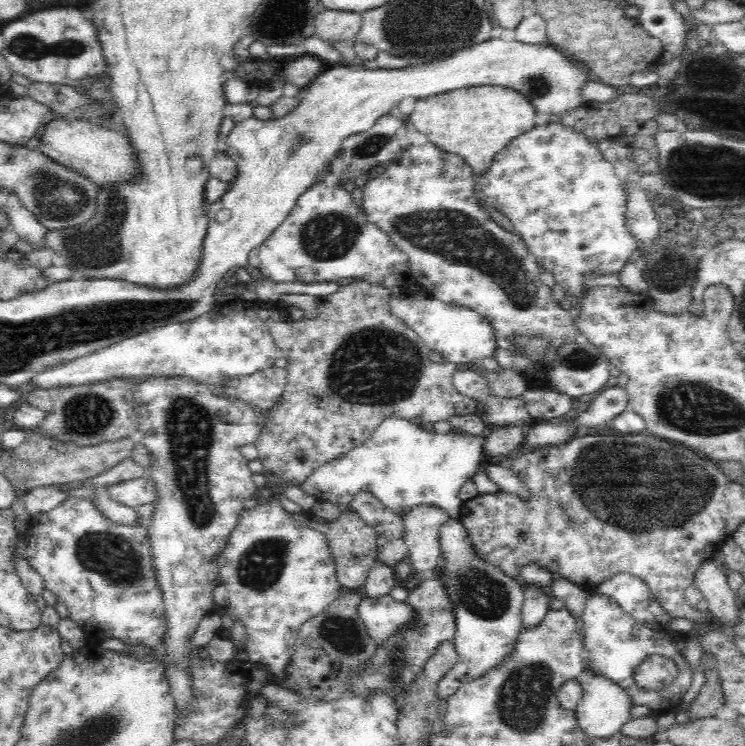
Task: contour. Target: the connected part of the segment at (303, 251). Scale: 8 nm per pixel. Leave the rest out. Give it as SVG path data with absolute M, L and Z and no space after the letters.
M324 181L317 182L303 192L292 208L290 215L282 220L273 234L262 242L253 252L250 252L244 268L258 270L258 274L276 283L281 282L335 282L344 278L356 278L392 290L399 289L408 276L408 258L401 252L382 230L371 224L361 214L358 205L352 201L352 193L344 189L342 184L329 185Z

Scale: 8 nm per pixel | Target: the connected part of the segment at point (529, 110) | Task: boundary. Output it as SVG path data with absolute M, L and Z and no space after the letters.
M500 86L461 88L417 100L406 119L426 136L428 142L444 152L459 156L480 179L491 166L494 155L513 138L534 128L535 108L514 89Z

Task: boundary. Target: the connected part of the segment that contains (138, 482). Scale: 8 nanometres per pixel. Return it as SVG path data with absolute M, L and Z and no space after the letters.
M147 476L127 480L104 488L110 500L137 509L142 504L153 503L156 491Z

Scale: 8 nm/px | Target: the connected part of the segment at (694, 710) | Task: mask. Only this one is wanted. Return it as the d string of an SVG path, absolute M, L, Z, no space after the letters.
M704 649L701 654L701 660L705 681L700 693L689 706L690 720L713 717L719 709L725 706L722 679L720 679L718 661L714 653Z

